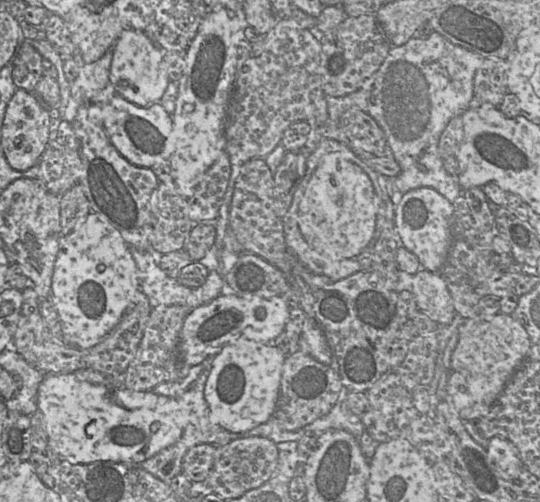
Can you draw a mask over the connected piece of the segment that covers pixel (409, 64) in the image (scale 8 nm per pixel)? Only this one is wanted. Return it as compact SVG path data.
M434 31L425 38L413 37L402 46L391 47L381 68L359 89L345 96L324 96L312 119L315 136L330 138L345 144L355 154L357 148L352 145L338 126L338 120L346 110L358 108L370 115L381 127L386 136L391 155L400 166L400 173L395 177L395 188L402 194L420 187L433 188L453 203L462 195L464 190L459 184L458 175L451 175L444 169L443 159L438 152L438 143L449 121L455 116L461 115L474 103L474 76L484 59L483 56L475 52L452 44Z

